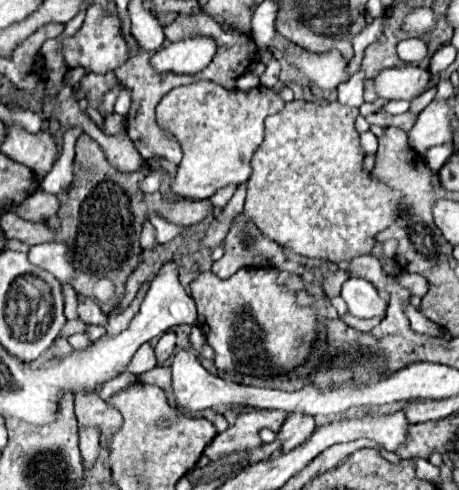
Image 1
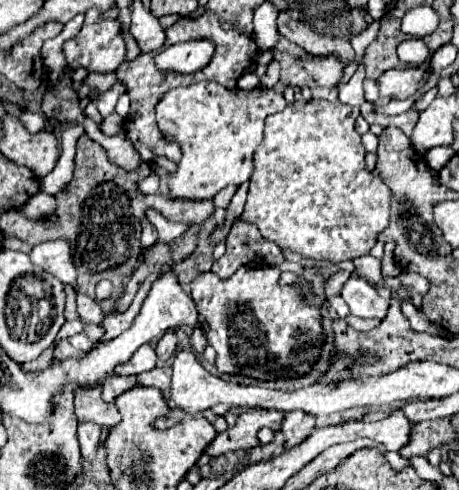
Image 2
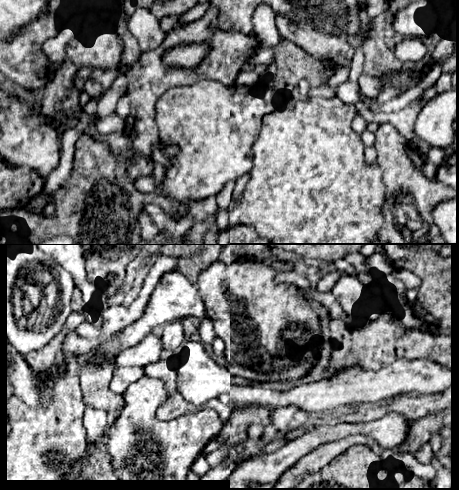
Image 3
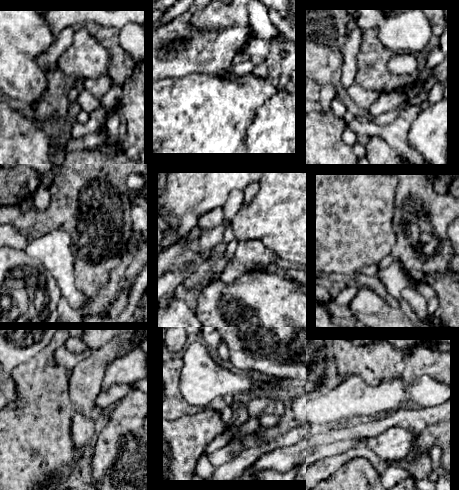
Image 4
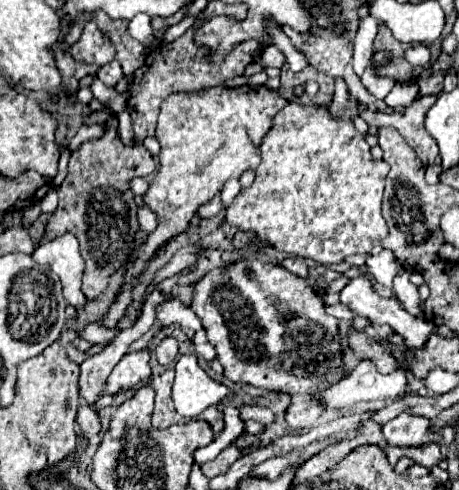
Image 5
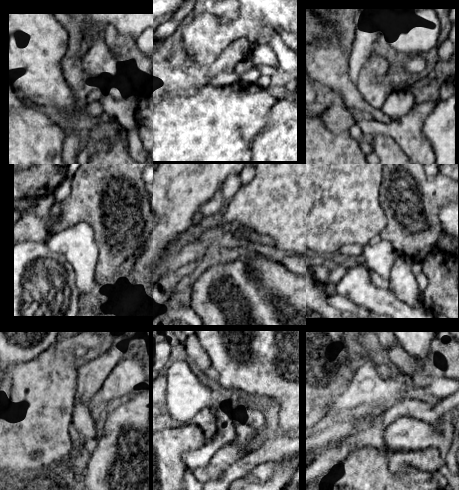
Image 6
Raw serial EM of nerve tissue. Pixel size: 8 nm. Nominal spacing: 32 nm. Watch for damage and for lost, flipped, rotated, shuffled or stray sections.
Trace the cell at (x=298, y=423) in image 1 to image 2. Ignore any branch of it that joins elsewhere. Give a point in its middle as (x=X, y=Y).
(x=298, y=427)

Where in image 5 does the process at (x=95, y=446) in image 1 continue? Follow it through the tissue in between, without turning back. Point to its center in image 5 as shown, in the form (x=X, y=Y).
(x=89, y=421)

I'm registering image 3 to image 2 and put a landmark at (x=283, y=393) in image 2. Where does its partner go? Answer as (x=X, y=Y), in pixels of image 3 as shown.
(x=274, y=391)

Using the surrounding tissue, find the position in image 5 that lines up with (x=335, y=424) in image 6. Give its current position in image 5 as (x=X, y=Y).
(x=335, y=419)

